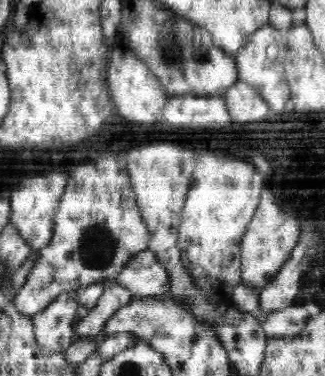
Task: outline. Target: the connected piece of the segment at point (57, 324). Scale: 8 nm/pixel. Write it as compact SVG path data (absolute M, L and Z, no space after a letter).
M70 291L56 297L46 309L31 317L41 352L64 353L75 340L73 327L78 318L78 295Z

